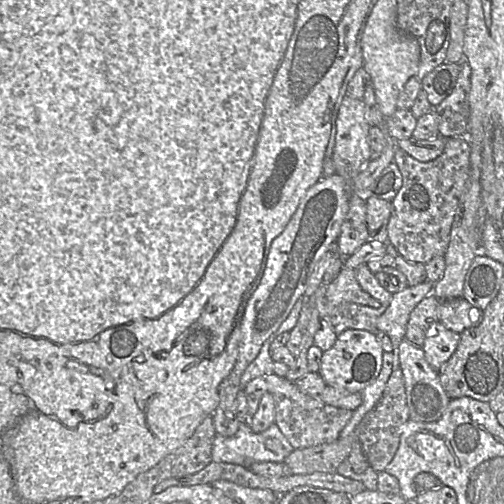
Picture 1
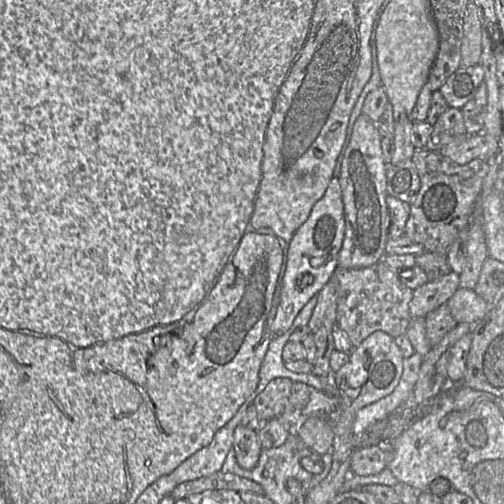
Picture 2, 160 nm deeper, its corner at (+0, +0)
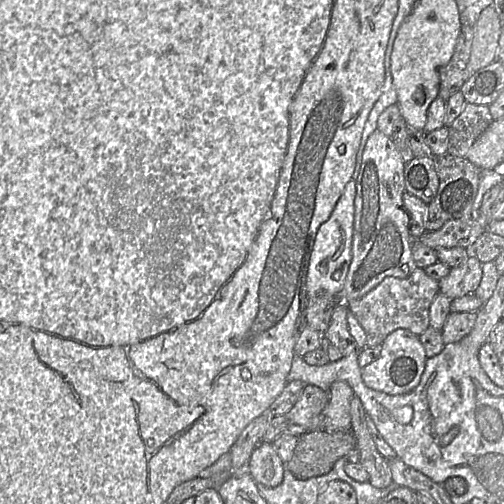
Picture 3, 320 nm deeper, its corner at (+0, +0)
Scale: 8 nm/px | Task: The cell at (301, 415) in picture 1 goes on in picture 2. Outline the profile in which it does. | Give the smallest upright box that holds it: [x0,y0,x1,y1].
[252,378,293,421]

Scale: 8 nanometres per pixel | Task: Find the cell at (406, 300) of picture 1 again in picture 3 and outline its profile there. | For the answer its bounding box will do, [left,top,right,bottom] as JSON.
[439,256,483,299]

